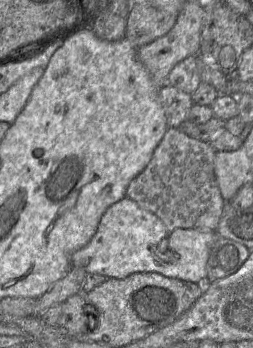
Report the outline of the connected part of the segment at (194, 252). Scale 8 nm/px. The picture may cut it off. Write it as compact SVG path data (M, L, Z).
M124 197L115 202L102 215L97 230L89 243L71 255L71 267L81 267L89 274L123 279L136 272L156 272L165 277L207 284L206 264L211 246L219 237L209 229L183 229L167 227L155 214L141 208L134 200Z

